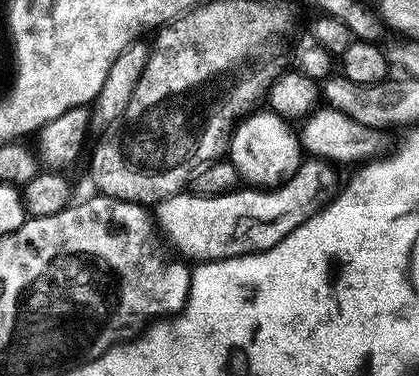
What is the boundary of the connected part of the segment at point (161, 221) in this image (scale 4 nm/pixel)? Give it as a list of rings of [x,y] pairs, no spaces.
[[[323,159],[304,160],[284,185],[266,191],[239,187],[216,197],[200,197],[198,193],[180,191],[172,197],[164,197],[154,206],[153,221],[158,232],[160,229],[171,240],[175,253],[195,263],[224,261],[230,257],[260,253],[281,243],[285,235],[301,227],[301,223],[305,223],[331,200],[337,184],[330,167]]]

